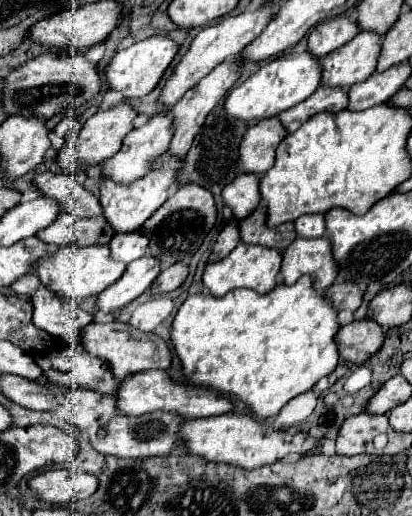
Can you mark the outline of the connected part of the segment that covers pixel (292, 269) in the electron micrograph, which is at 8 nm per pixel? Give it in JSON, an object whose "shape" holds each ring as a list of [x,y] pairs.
{"shape":[[[328,237],[318,239],[296,239],[282,253],[282,267],[278,281],[284,285],[294,285],[302,275],[312,277],[312,287],[322,293],[332,285],[338,269],[330,255]]]}

